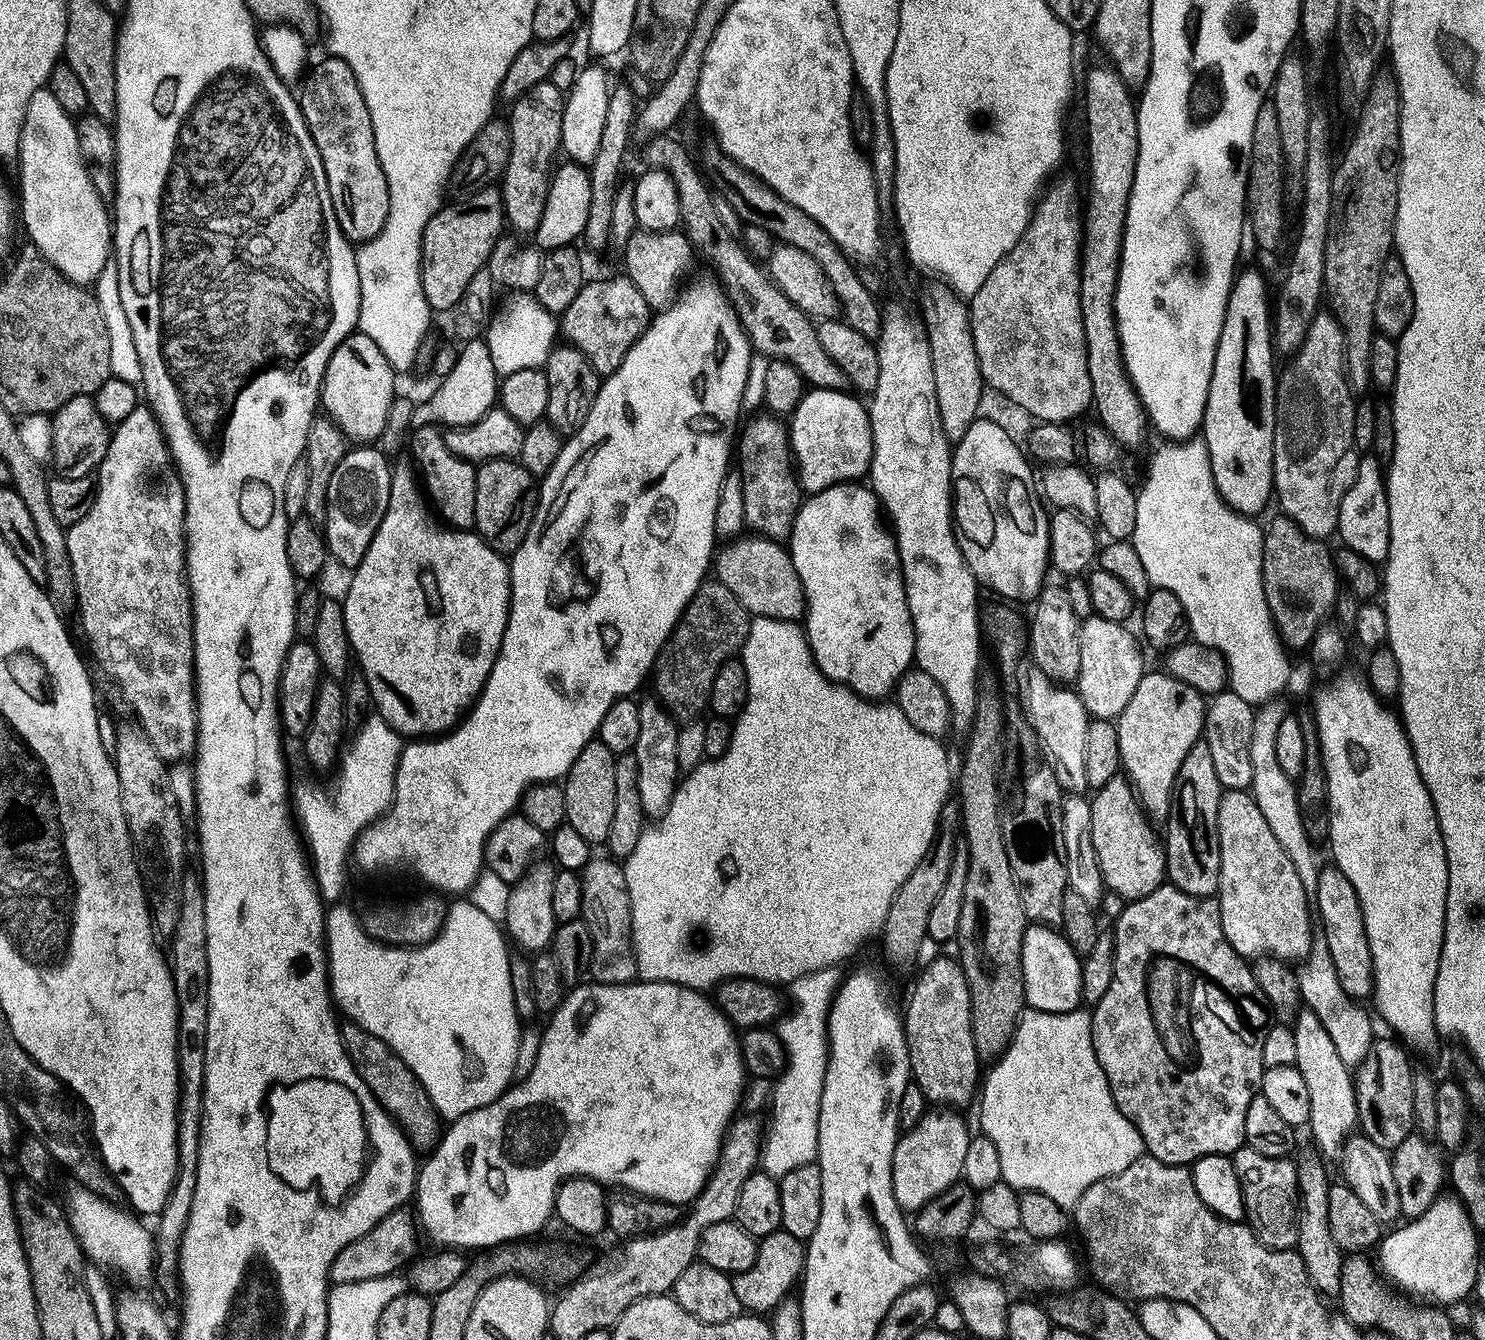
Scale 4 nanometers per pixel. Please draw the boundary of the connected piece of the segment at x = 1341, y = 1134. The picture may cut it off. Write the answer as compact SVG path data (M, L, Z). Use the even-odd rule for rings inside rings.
M1300 1010L1291 1025L1294 1034L1294 1050L1296 1051L1295 1067L1306 1078L1306 1090L1310 1090L1310 1129L1316 1135L1315 1143L1343 1145L1346 1137L1357 1127L1356 1118L1356 1085L1354 1076L1338 1055L1330 1034L1326 1034L1326 1026L1318 1022L1318 1014Z

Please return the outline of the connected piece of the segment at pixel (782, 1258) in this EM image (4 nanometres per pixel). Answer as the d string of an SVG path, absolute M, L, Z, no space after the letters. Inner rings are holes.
M783 1230L771 1232L757 1243L754 1264L745 1272L732 1276L734 1294L738 1294L741 1309L752 1314L771 1314L784 1300L789 1299L788 1292L797 1287L804 1271L805 1241L794 1238L794 1234Z

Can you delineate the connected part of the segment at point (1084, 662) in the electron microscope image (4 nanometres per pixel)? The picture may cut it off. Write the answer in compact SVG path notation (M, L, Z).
M1093 614L1081 621L1079 674L1076 690L1089 715L1095 719L1117 719L1133 697L1145 673L1142 654L1133 634L1119 622Z

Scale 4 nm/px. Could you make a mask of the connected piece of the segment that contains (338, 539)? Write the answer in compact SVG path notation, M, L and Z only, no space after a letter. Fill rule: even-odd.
M353 447L338 462L330 479L328 517L322 530L329 557L347 570L355 570L360 565L388 509L393 465L388 464L387 459L389 457L379 447Z

